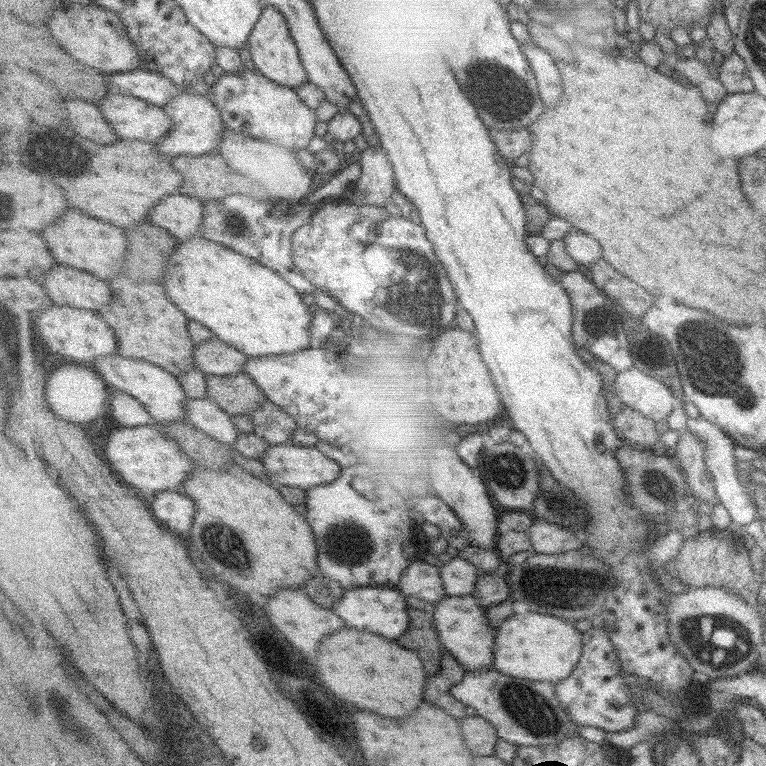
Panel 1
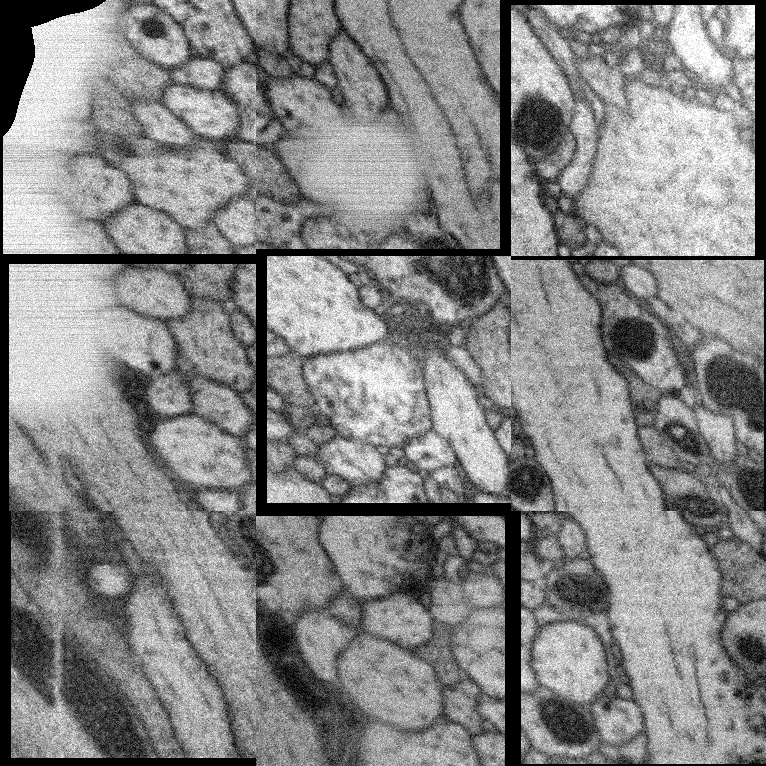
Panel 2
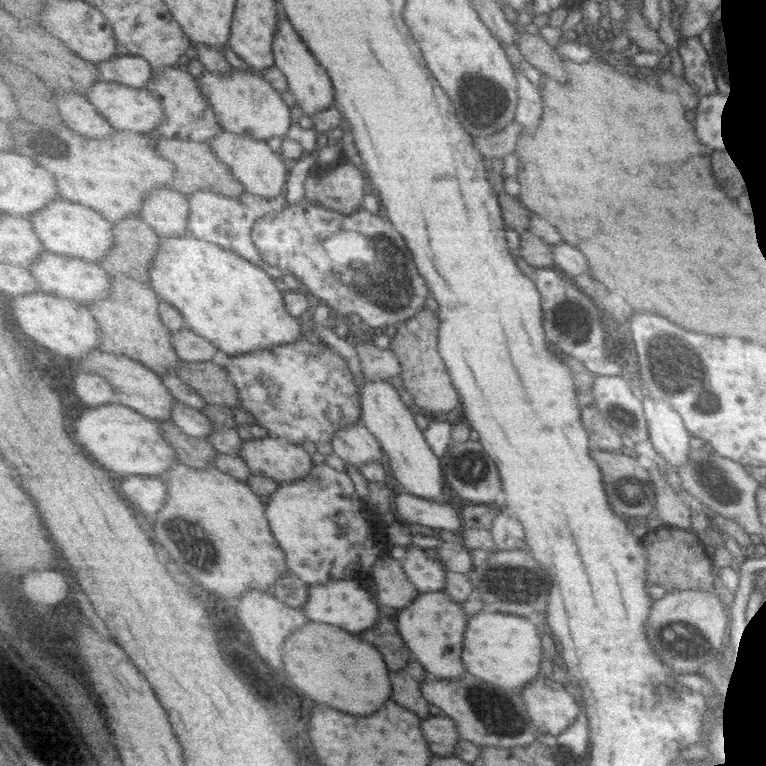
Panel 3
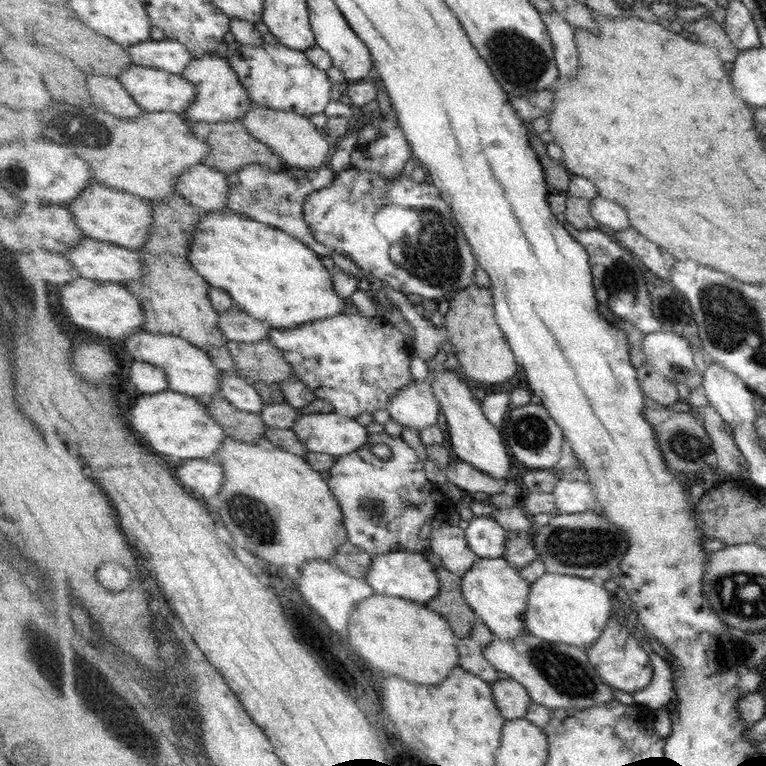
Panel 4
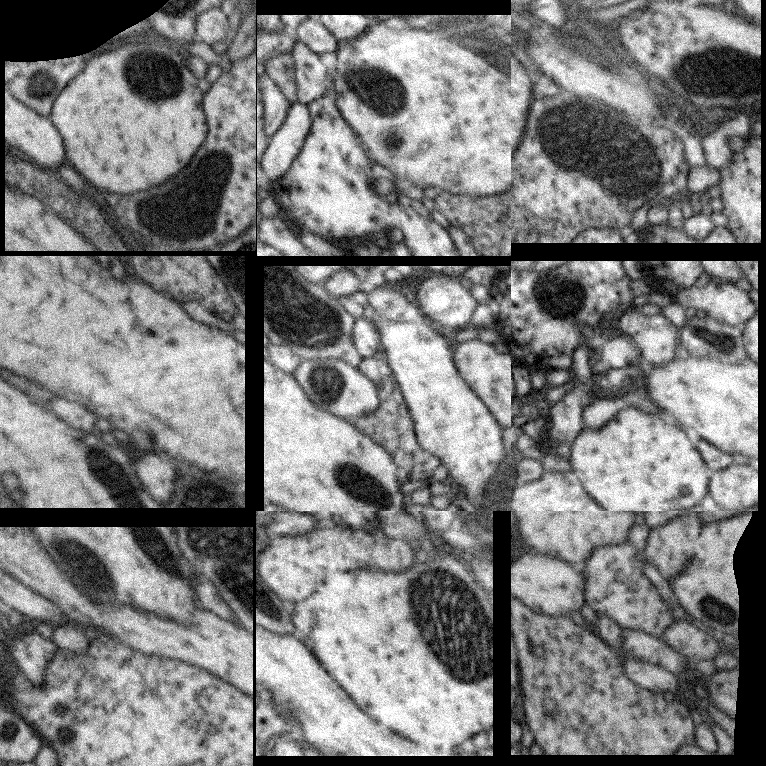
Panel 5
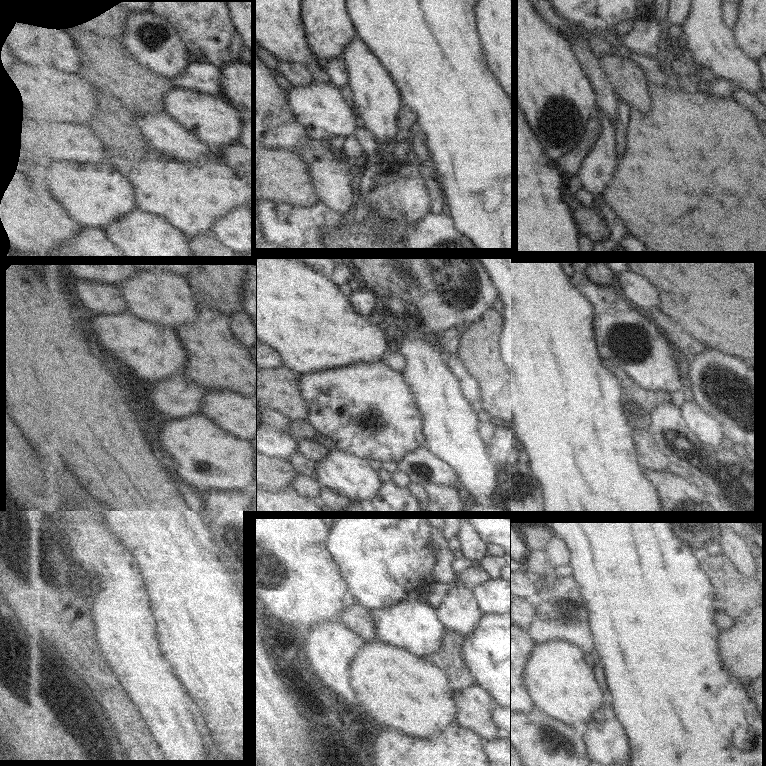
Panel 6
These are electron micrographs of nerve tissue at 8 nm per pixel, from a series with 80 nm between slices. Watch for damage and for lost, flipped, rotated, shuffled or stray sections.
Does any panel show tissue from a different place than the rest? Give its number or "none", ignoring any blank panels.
5

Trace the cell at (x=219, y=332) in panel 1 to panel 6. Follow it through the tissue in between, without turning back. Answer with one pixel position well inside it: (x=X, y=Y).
(x=298, y=311)

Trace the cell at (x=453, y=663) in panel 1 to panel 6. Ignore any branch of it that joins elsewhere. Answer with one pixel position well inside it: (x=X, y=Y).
(x=475, y=705)

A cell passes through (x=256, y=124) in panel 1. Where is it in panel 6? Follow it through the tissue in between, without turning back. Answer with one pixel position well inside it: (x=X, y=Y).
(x=321, y=106)

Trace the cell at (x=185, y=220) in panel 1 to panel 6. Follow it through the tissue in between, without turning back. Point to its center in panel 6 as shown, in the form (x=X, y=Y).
(x=238, y=230)

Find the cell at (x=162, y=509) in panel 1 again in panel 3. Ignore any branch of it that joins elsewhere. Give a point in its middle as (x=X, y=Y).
(x=148, y=493)

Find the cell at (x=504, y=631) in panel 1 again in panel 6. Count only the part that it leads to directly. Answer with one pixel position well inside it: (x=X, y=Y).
(x=562, y=684)

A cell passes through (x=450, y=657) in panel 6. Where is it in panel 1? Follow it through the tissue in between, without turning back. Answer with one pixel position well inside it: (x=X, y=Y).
(x=422, y=636)

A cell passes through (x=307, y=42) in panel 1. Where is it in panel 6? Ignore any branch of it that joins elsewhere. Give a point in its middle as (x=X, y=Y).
(x=381, y=101)

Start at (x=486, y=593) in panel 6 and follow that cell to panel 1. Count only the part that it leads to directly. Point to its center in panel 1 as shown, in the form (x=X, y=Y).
(x=460, y=577)

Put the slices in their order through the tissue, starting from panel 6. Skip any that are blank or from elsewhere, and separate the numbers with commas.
6, 2, 3, 4, 1

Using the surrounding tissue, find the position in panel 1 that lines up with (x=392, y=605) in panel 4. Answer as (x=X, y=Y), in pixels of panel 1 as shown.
(x=369, y=642)

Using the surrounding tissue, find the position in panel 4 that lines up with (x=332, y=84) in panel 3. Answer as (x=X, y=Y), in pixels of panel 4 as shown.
(x=373, y=58)

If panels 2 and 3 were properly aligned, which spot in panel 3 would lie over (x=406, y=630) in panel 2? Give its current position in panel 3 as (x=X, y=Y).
(x=358, y=618)

